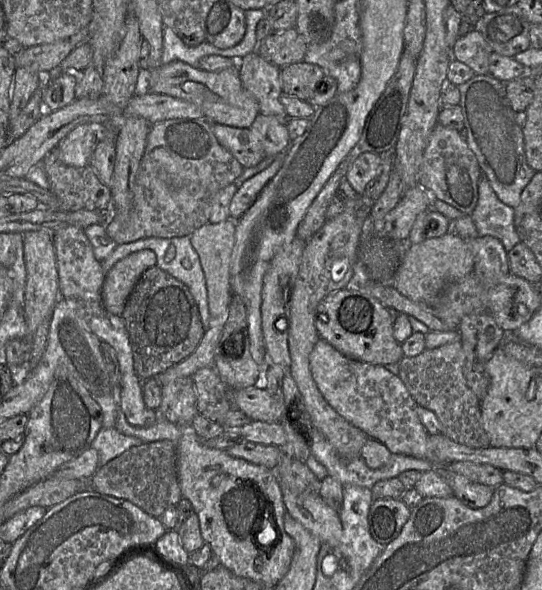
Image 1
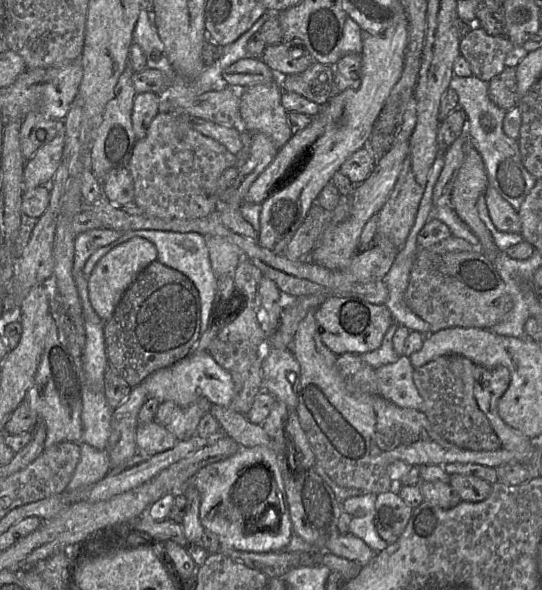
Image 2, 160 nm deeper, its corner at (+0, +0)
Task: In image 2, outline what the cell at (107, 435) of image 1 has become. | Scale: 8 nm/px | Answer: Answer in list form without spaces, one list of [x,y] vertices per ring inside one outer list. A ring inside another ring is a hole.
[[[85,442],[80,443],[80,459],[67,485],[67,491],[94,485],[111,470],[110,458],[105,449],[99,450]]]

